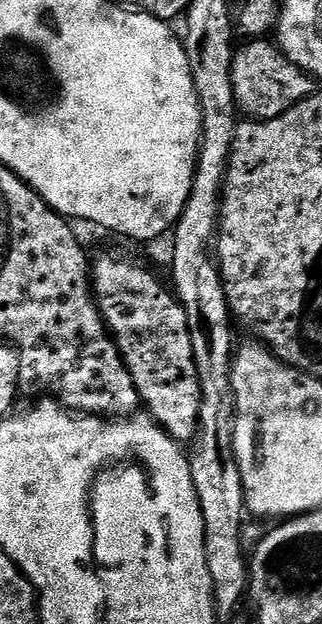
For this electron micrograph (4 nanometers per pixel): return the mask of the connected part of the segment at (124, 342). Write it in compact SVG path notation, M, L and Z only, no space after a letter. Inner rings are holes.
M103 255L96 263L94 260L89 278L99 315L123 356L136 396L142 406L143 403L147 406L146 414L172 435L176 443L190 444L199 429L201 389L185 309L172 288L149 268L119 255Z

